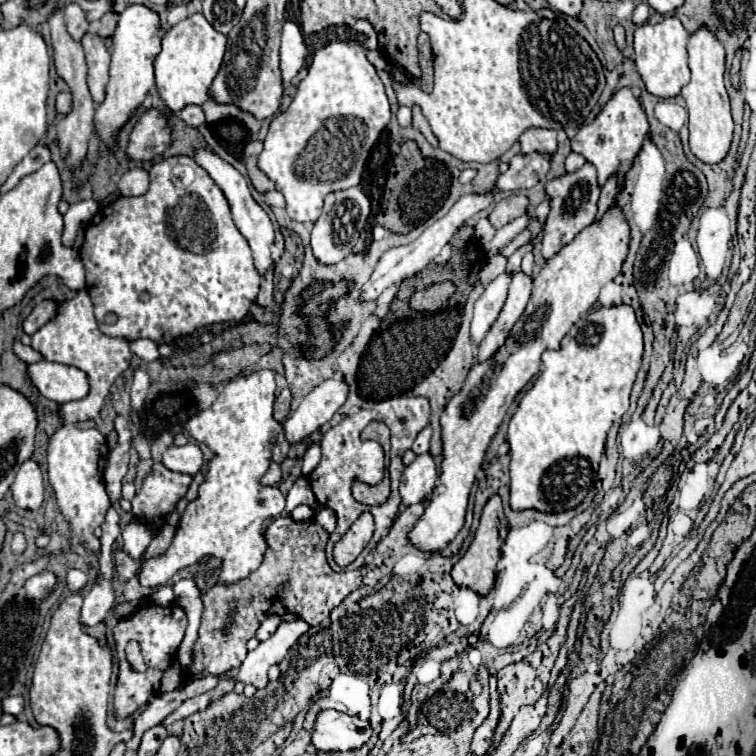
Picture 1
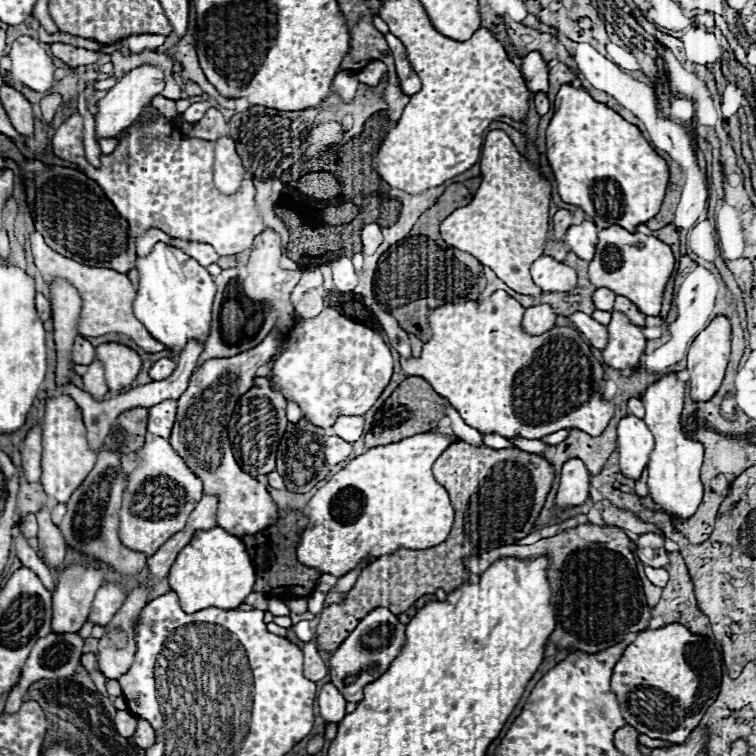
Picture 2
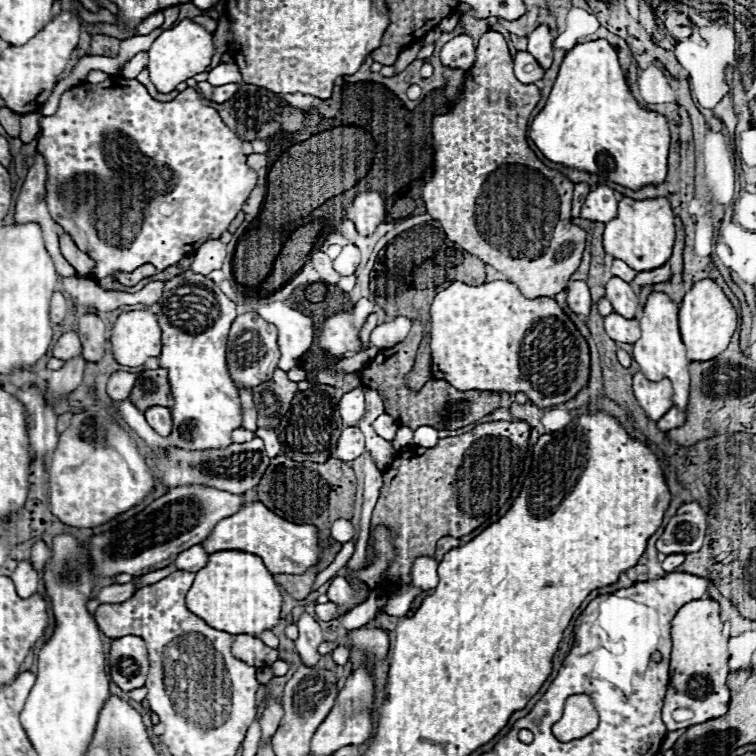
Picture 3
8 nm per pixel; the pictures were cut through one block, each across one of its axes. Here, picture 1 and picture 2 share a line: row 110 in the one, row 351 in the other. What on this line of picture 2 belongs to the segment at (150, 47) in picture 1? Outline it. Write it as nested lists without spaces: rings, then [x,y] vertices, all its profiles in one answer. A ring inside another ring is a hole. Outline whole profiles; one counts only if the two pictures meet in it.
[[[100,344],[96,346],[96,358],[104,366],[104,376],[108,390],[120,392],[132,384],[142,368],[140,356],[122,344]]]

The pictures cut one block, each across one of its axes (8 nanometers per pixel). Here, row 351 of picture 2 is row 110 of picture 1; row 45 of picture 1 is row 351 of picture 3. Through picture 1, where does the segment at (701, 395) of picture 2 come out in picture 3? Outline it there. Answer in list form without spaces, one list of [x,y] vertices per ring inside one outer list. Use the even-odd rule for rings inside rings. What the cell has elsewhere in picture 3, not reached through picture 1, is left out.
[[[698,280],[684,296],[682,304],[680,304],[680,334],[682,340],[688,348],[688,358],[690,360],[712,360],[716,358],[720,352],[726,350],[726,346],[730,344],[730,338],[736,330],[736,308],[732,306],[732,302],[726,298],[726,294],[722,292],[722,288],[710,280]]]

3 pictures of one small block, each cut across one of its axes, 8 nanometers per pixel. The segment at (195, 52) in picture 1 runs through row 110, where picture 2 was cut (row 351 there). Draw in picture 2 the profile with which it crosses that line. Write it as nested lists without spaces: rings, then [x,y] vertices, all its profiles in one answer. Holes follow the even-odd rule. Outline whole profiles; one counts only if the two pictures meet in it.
[[[164,242],[154,244],[148,256],[138,256],[136,268],[140,272],[140,286],[134,300],[134,314],[146,330],[166,344],[174,352],[174,358],[190,338],[206,340],[210,332],[212,300],[216,294],[216,284],[208,270],[182,250]]]

